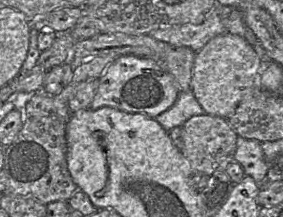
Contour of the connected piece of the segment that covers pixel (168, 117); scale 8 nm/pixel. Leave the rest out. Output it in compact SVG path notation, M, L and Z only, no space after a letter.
M180 91L175 103L158 115L156 121L166 130L182 125L191 117L205 114L192 91Z

